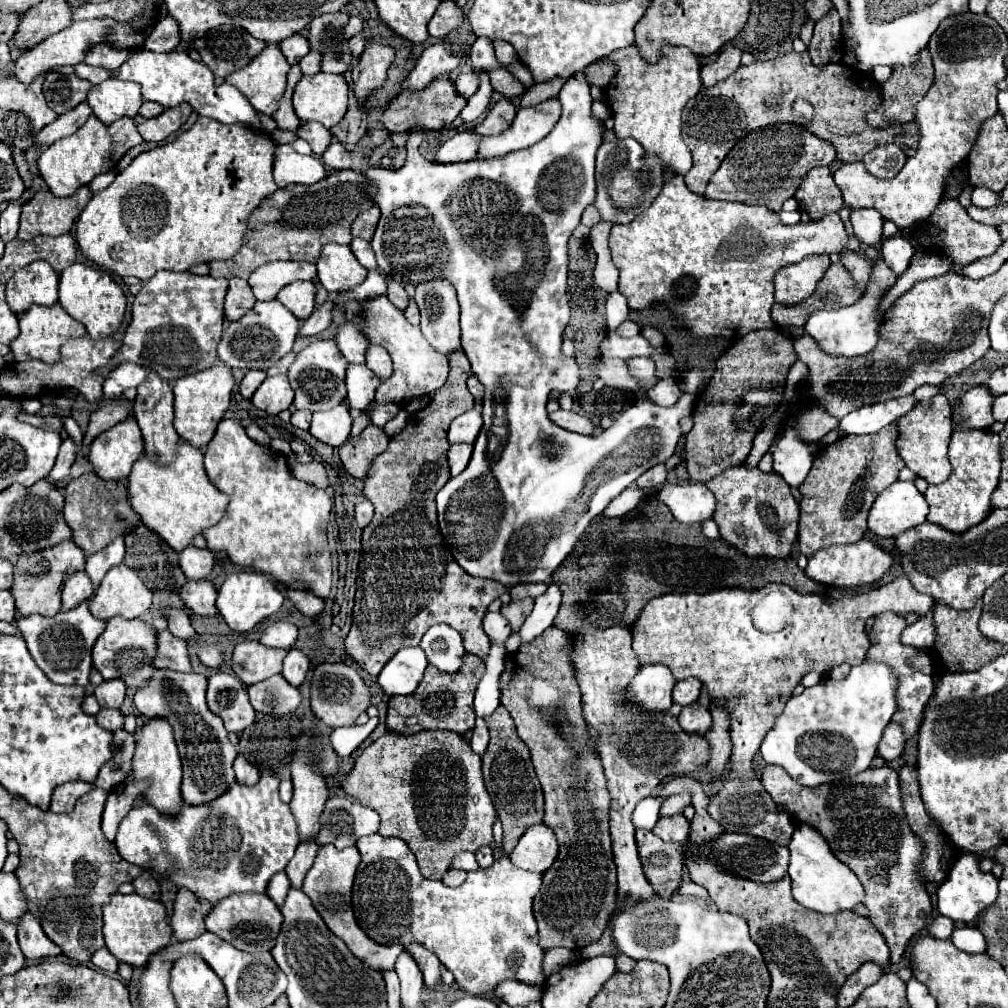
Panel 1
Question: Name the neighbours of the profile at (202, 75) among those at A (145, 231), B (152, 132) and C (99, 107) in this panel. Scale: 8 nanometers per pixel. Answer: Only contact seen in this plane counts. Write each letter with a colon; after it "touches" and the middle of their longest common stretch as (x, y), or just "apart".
A: touches (231, 122)
B: touches (179, 104)
C: touches (134, 82)

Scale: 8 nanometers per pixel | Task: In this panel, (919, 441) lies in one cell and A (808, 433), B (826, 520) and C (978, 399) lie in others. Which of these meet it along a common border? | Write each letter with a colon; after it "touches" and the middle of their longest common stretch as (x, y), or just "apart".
A: apart
B: touches (896, 445)
C: touches (951, 417)

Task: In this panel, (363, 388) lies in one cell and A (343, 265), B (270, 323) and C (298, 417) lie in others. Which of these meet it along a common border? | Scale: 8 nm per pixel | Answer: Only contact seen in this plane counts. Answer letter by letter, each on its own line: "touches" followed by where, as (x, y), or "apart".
A: apart
B: apart
C: apart

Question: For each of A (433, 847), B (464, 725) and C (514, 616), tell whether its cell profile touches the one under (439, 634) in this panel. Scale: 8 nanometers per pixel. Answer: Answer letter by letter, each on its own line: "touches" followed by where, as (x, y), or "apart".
A: apart
B: touches (448, 672)
C: apart

